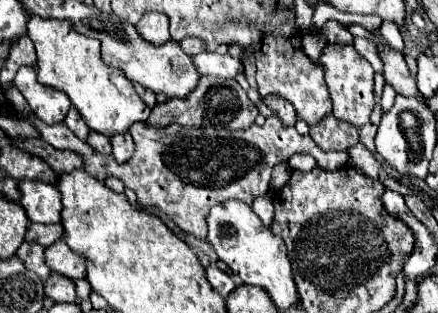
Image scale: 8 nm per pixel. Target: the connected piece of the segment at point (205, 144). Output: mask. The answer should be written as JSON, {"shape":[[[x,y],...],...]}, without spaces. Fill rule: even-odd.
{"shape":[[[18,113],[22,119],[30,119],[42,139],[56,149],[74,151],[82,157],[84,169],[104,181],[106,177],[118,177],[126,187],[136,193],[136,199],[142,207],[158,207],[166,213],[182,231],[196,235],[198,239],[206,239],[206,213],[210,205],[240,199],[252,205],[258,193],[266,193],[270,185],[270,171],[276,163],[288,161],[294,153],[308,153],[316,159],[316,165],[322,169],[340,169],[348,163],[348,151],[322,151],[310,135],[300,135],[296,127],[286,127],[278,117],[268,117],[264,125],[252,123],[248,129],[228,131],[214,127],[180,127],[168,125],[162,129],[162,135],[154,127],[138,127],[138,151],[126,163],[116,163],[114,155],[102,155],[92,149],[86,141],[78,139],[64,123],[46,125],[38,121],[34,115]],[[146,149],[142,155],[140,151]]]}

